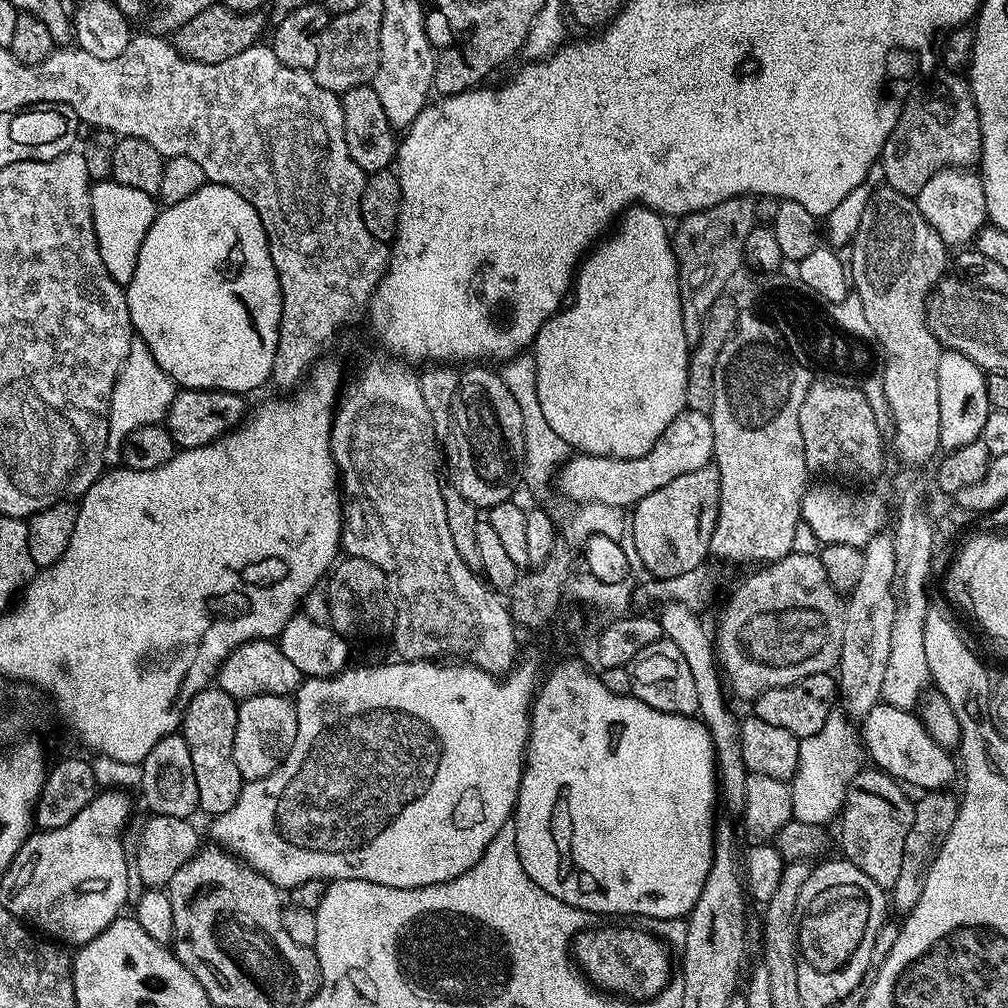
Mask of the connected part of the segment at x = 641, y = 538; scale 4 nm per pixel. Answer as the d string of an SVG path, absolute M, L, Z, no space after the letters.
M715 462L674 478L674 482L662 486L662 490L654 490L654 494L646 494L646 498L635 504L630 512L630 548L649 577L676 578L709 559L719 505L720 475Z

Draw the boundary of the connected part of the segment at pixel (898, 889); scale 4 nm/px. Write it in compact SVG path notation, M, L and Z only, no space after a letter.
M928 790L921 800L915 801L914 826L910 826L910 834L906 834L906 850L902 850L902 874L898 874L898 882L890 890L890 904L900 914L907 914L918 906L918 898L922 898L922 890L926 890L926 878L930 866L938 858L950 830L954 826L954 818L958 818L960 802L957 793L952 790Z

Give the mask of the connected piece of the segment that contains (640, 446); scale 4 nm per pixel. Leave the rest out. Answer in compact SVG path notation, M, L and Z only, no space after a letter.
M643 206L629 208L620 217L611 235L601 239L596 247L584 257L574 277L574 295L570 303L543 324L536 335L536 343L530 349L538 370L538 402L542 406L542 414L548 419L552 429L562 438L562 442L566 442L569 449L577 453L586 456L613 456L627 460L638 458L646 454L650 446L654 446L654 442L658 442L662 430L666 430L666 426L674 422L676 415L685 411L690 345L686 330L682 326L680 275L676 265L676 255L672 249L672 238L669 229L664 229L660 223L662 223L662 217L653 208Z

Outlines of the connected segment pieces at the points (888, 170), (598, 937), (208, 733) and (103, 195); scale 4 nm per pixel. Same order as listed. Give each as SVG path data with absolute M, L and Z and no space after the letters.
M937 75L921 96L908 97L878 161L879 167L884 167L883 183L913 198L935 172L944 168L971 169L980 163L982 126L972 88L963 75L943 75Z
M589 926L577 934L570 952L593 989L637 1002L653 1000L673 979L672 960L668 957L669 945L661 937L648 932L640 928Z
M219 686L203 688L186 706L182 721L182 734L186 738L186 746L190 746L190 762L194 762L194 779L198 781L199 811L205 812L208 818L221 816L238 802L238 794L246 781L240 776L237 763L234 762L234 730L238 730L238 702L230 694L226 694Z
M97 180L92 184L90 193L90 210L94 218L94 234L98 238L98 254L102 254L102 262L106 270L110 270L110 278L125 286L134 278L134 270L138 266L138 250L142 250L142 242L158 215L158 204L153 196L142 190L134 190L134 186L122 186L117 180Z

